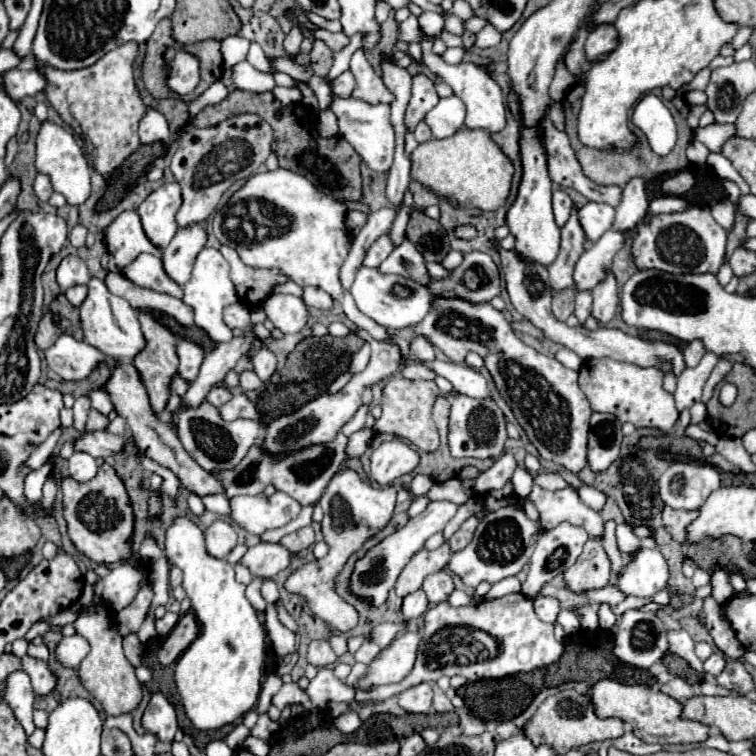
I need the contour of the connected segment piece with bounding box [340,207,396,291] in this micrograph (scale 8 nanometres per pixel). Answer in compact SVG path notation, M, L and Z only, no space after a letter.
M384 207L376 213L370 213L368 217L368 223L362 227L362 231L354 237L352 241L352 249L344 261L344 265L340 267L340 283L342 287L348 291L358 269L362 267L362 261L366 257L366 251L368 247L382 235L382 233L388 233L392 223L394 223L394 217L396 217L396 209L394 207Z

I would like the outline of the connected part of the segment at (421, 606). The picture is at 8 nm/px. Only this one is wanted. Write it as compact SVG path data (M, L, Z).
M422 589L410 593L404 597L404 605L402 605L402 615L406 621L418 619L420 615L424 615L428 611L428 599L426 593Z

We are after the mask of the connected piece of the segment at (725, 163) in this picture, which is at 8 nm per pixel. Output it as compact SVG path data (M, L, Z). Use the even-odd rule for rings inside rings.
M710 153L708 155L708 167L718 175L718 177L726 177L738 183L742 193L748 193L748 185L742 181L742 177L736 173L736 169L732 167L732 163L722 155L722 153Z

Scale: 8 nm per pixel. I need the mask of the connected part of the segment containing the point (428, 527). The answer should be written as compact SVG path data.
M432 501L426 507L426 511L412 517L404 527L396 529L392 535L384 537L378 545L368 549L364 553L364 557L360 557L354 563L354 571L350 575L350 587L348 587L350 593L356 595L358 599L362 599L364 603L368 603L368 607L380 607L382 603L386 603L388 593L394 587L394 559L410 559L416 551L422 549L424 541L430 535L444 529L444 525L454 517L456 511L458 511L458 507L450 501Z

